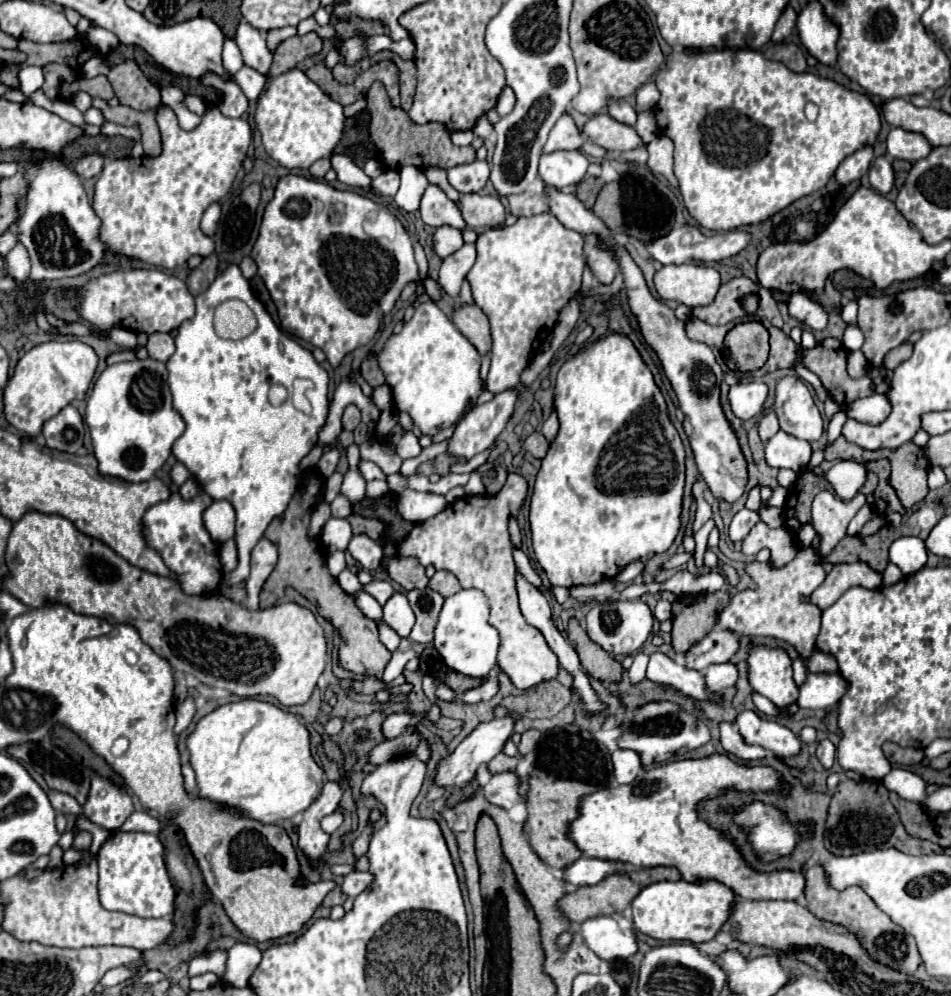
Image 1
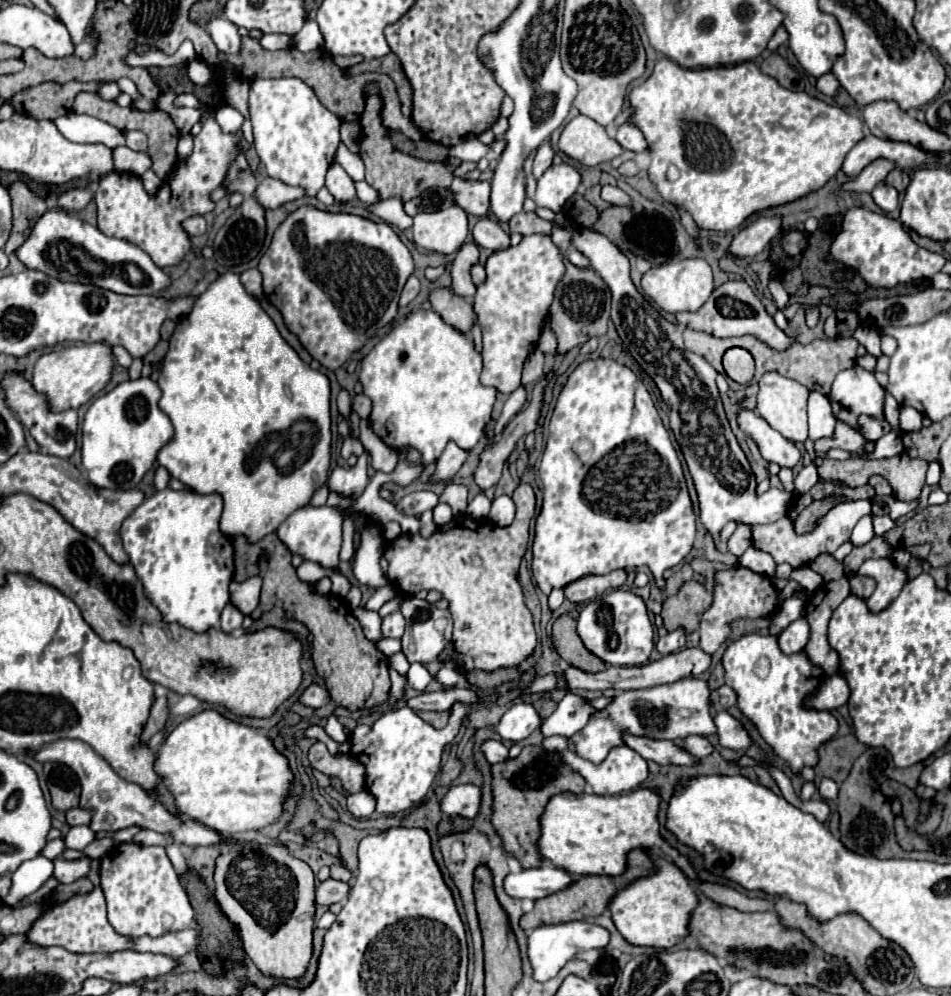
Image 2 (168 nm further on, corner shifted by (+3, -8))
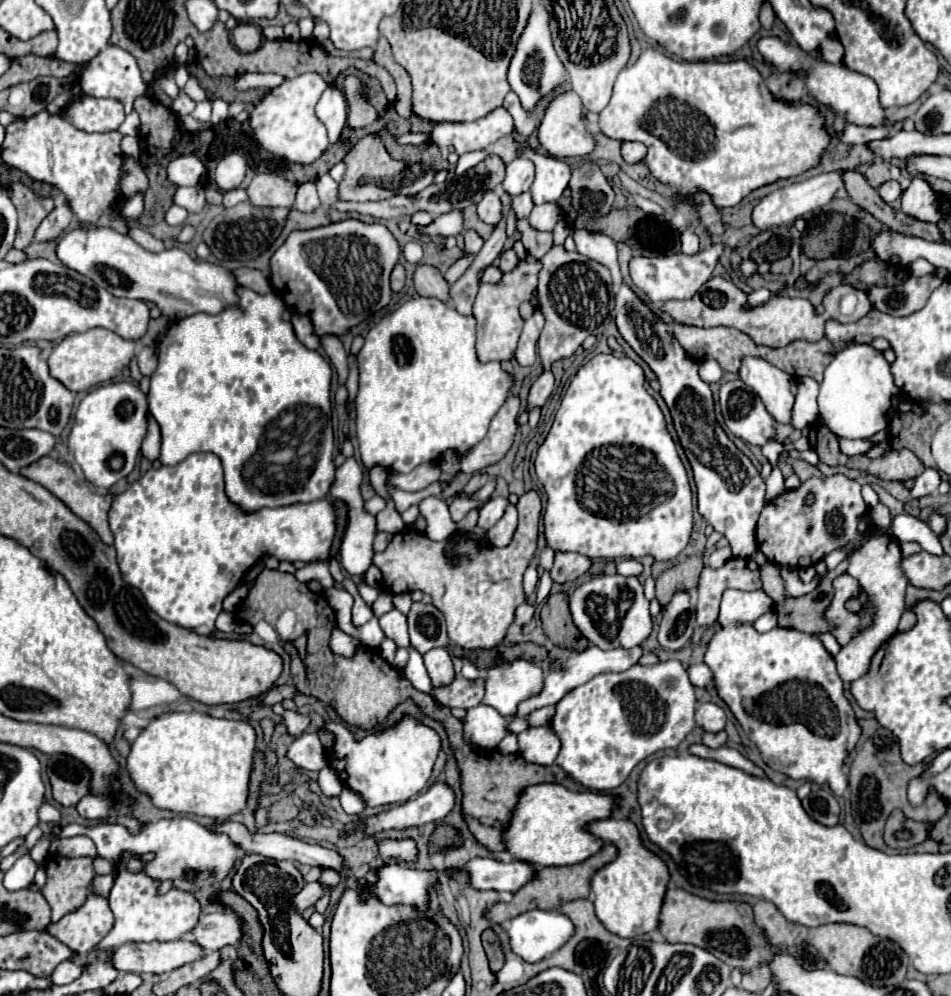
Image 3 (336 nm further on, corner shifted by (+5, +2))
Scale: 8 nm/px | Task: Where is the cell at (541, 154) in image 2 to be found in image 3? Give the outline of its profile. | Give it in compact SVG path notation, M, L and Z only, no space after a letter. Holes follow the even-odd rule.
M517 157L507 165L507 175L501 185L503 185L503 189L507 189L507 193L511 193L515 197L523 191L529 191L531 183L533 183L533 175L535 175L533 161L525 159L525 157Z

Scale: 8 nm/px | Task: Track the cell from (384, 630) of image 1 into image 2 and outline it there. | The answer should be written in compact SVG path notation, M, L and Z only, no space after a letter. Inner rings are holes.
M357 607L357 609L353 609L353 617L361 623L361 627L365 631L365 637L369 641L381 639L381 617L379 617L379 613L367 611L363 607Z

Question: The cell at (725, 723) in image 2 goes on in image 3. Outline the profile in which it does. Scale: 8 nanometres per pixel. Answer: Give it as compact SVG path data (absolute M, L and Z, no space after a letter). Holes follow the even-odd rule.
M701 703L695 711L695 721L699 727L703 727L705 731L711 731L711 733L719 733L725 729L727 725L727 715L725 711L715 705L715 703Z

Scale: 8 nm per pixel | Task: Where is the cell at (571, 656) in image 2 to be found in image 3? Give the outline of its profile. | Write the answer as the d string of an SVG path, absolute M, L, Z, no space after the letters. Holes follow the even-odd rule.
M565 593L549 595L547 603L541 609L541 623L545 635L551 639L553 645L573 651L587 649L589 641L579 633L579 629L573 623Z

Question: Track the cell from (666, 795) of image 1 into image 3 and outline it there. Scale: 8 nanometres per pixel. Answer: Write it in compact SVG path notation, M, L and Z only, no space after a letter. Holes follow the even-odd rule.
M541 783L527 787L519 805L513 813L509 829L503 833L507 851L521 861L551 867L551 865L575 865L599 853L603 849L603 839L587 831L591 821L607 819L621 801L611 793L593 793L593 791L569 791L561 783Z

